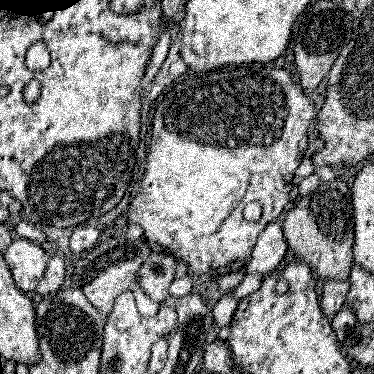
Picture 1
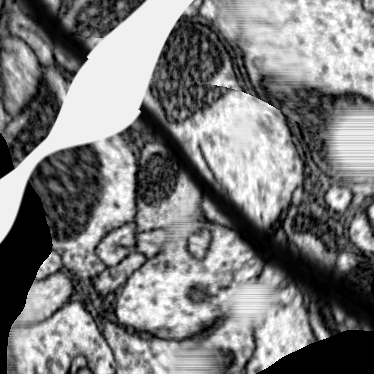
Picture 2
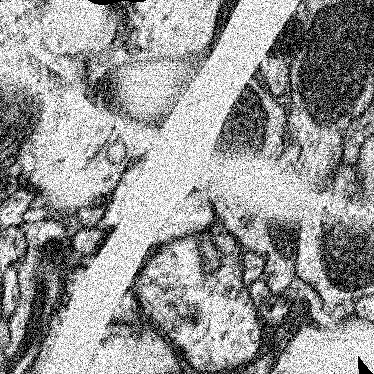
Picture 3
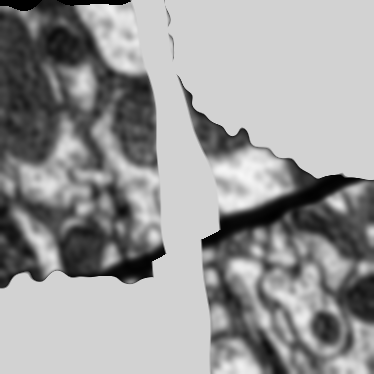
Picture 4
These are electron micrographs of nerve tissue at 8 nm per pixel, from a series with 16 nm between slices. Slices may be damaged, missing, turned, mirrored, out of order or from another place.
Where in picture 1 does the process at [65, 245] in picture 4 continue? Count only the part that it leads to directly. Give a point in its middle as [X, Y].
[318, 226]

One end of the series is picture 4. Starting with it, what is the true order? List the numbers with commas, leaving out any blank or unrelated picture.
4, 2, 3, 1

